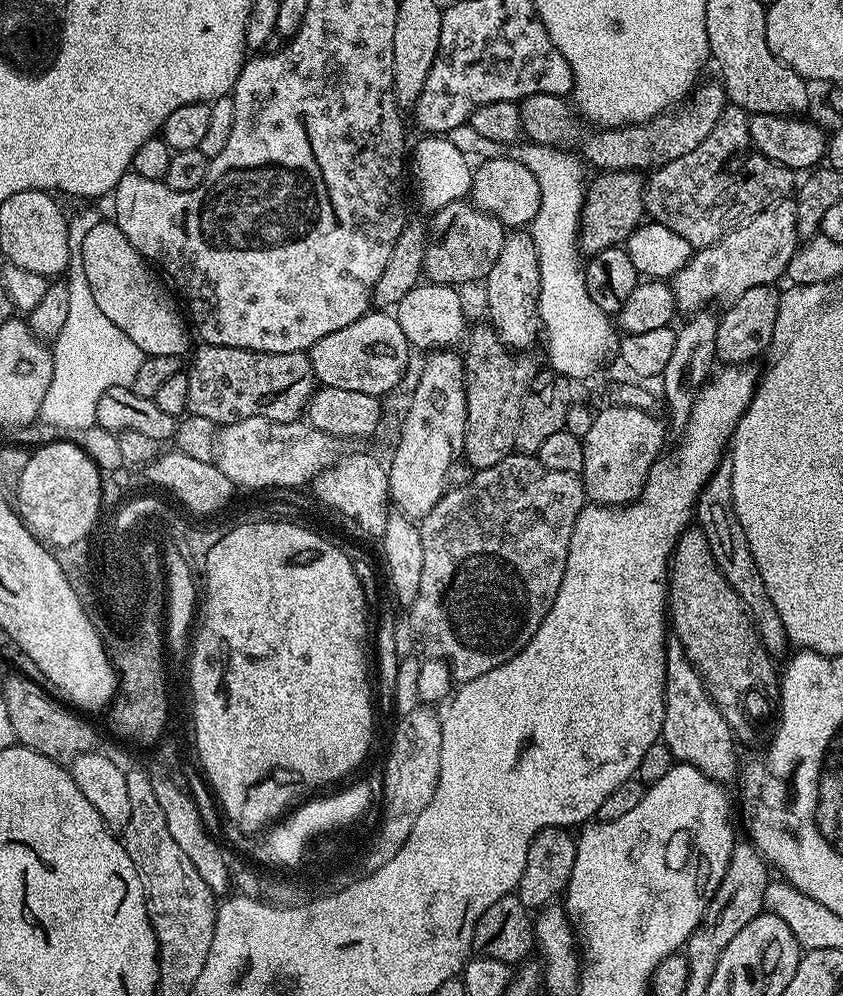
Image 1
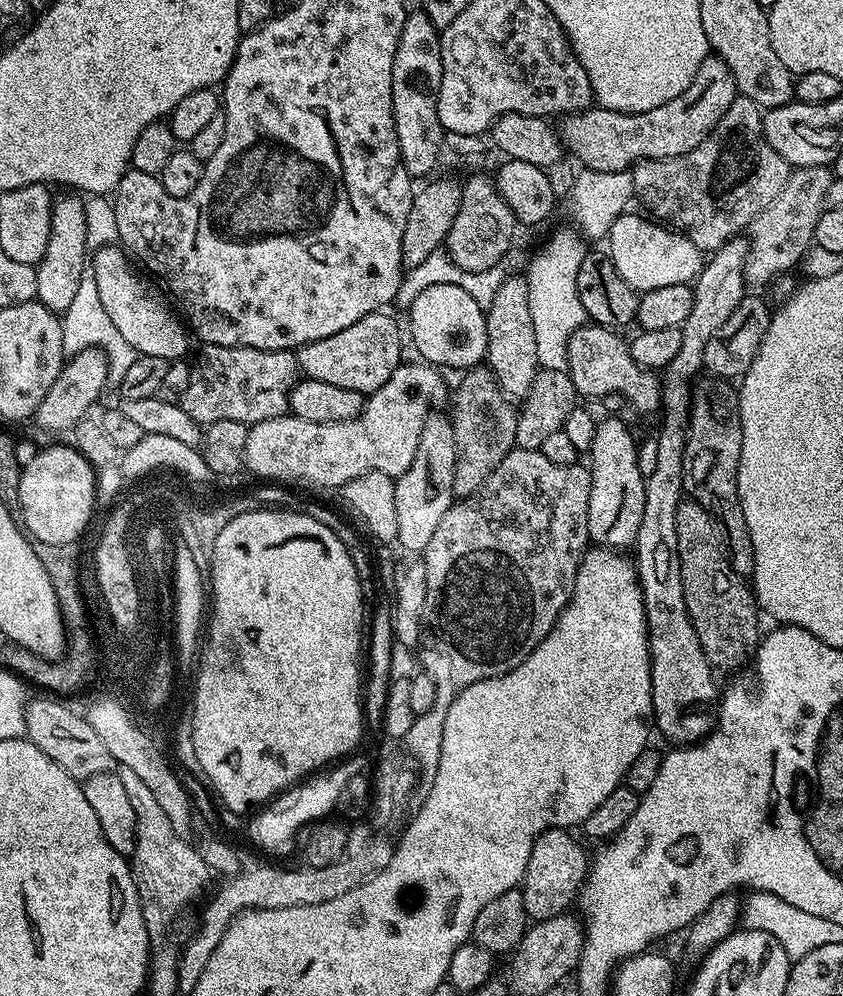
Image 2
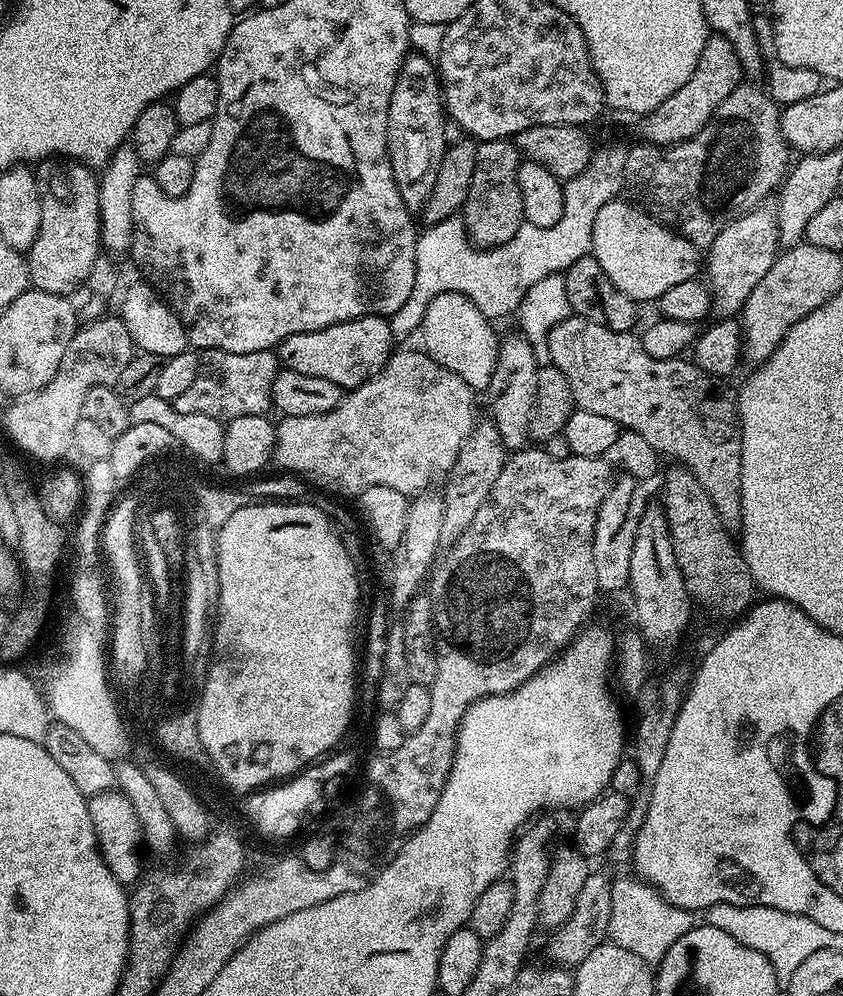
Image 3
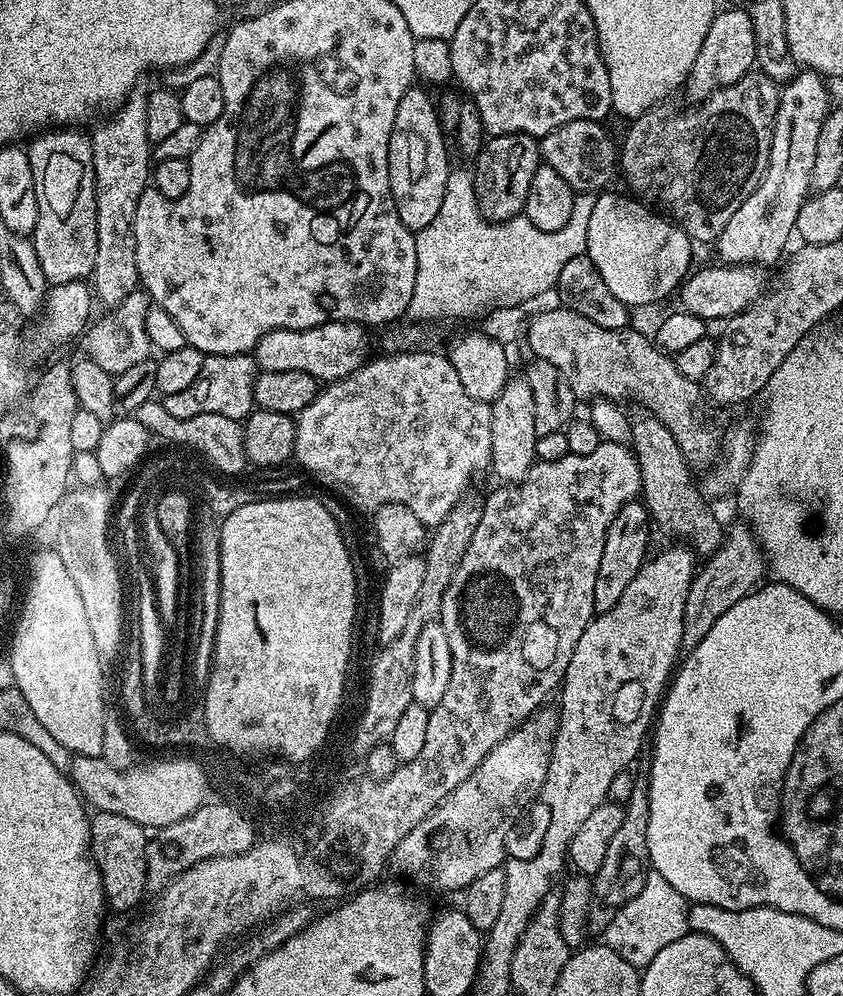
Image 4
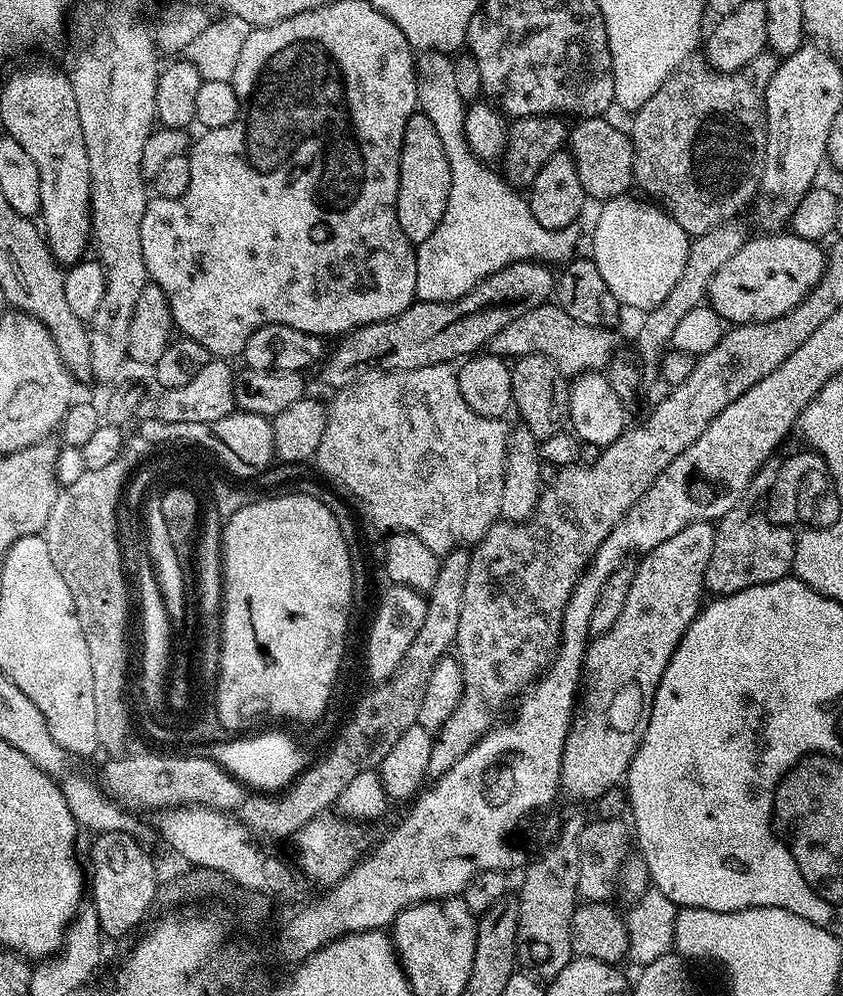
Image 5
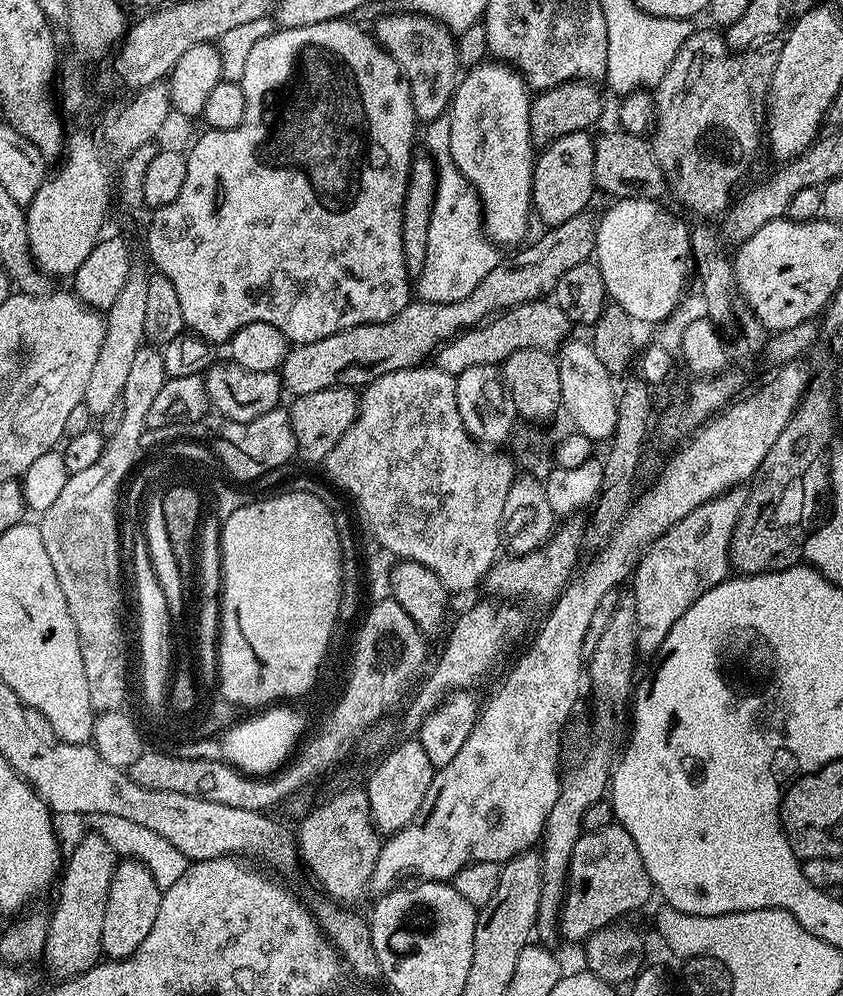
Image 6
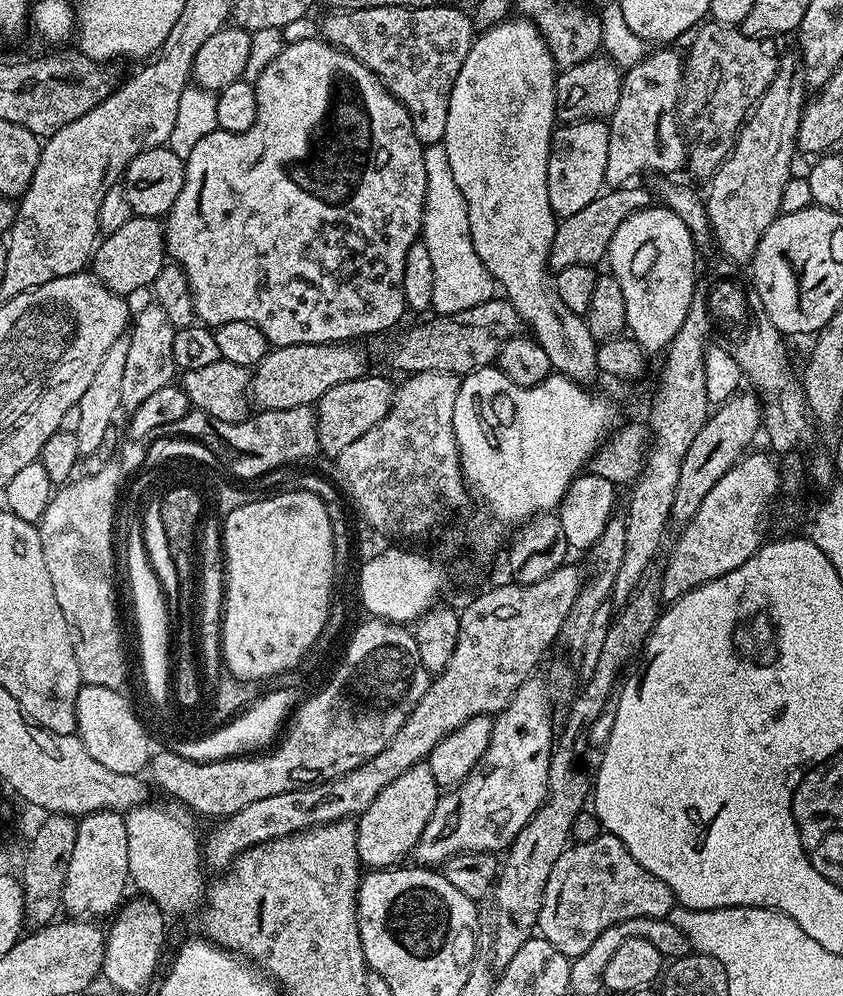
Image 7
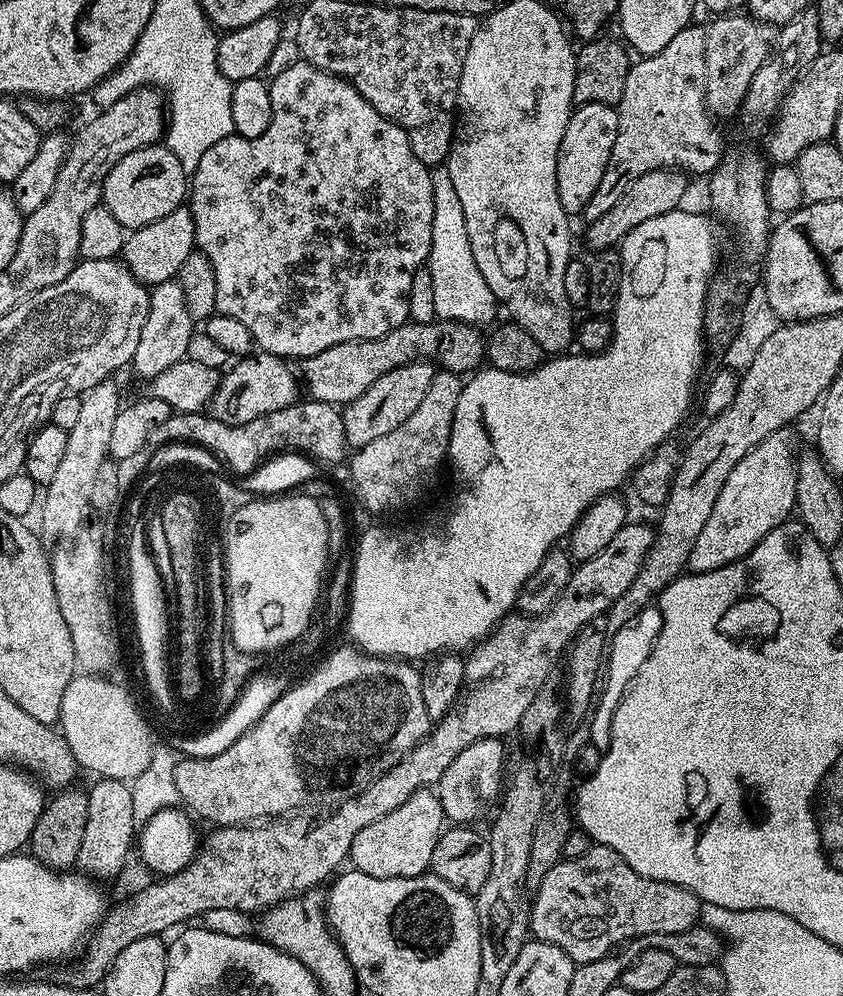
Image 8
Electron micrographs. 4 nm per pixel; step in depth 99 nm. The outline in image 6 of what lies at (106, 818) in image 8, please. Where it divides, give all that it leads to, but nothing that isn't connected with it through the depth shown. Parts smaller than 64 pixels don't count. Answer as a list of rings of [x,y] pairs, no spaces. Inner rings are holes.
[[[92,830],[88,834],[73,846],[69,856],[67,853],[58,880],[60,897],[56,900],[56,909],[50,912],[42,960],[48,963],[56,978],[81,976],[102,960],[102,922],[106,922],[106,902],[118,853],[99,833]]]

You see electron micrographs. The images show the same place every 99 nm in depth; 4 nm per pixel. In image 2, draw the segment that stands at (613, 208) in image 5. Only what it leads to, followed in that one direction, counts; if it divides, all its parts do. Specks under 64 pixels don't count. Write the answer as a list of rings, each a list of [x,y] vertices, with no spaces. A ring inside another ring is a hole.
[[[625,214],[612,223],[606,245],[618,274],[640,294],[658,290],[658,286],[691,285],[706,263],[700,248],[671,227],[648,220]]]

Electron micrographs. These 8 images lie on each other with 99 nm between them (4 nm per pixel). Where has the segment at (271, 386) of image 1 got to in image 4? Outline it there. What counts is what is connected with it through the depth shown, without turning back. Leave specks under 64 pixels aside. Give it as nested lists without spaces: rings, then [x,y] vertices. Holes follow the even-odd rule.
[[[230,354],[229,356],[205,356],[202,362],[202,370],[186,390],[178,394],[170,394],[163,397],[162,403],[166,414],[174,414],[174,418],[194,418],[198,414],[222,414],[225,418],[234,418],[243,421],[254,411],[256,399],[254,398],[254,386],[258,369],[256,361],[248,354]]]

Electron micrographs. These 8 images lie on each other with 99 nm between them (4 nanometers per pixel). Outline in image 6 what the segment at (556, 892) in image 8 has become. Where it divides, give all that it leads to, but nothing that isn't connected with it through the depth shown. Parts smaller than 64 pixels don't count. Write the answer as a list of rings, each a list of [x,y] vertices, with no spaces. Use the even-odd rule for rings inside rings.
[[[614,822],[610,826],[602,826],[602,830],[585,832],[578,838],[578,842],[574,842],[574,854],[570,854],[568,886],[564,890],[564,902],[560,906],[559,935],[568,940],[583,942],[598,929],[615,925],[619,916],[638,911],[651,898],[652,892],[654,896],[654,885],[642,862],[642,854],[638,854],[634,838],[626,834],[621,824]]]

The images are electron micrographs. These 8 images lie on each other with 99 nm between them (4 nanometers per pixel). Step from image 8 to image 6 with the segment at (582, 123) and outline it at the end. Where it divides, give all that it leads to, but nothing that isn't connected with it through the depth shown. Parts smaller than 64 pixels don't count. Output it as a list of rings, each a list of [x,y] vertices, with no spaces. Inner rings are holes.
[[[571,132],[562,134],[562,138],[551,140],[543,145],[544,152],[535,157],[532,166],[532,207],[535,215],[540,216],[544,226],[557,228],[562,222],[574,218],[574,214],[582,214],[589,207],[592,195],[597,195],[596,186],[596,141],[588,132]]]

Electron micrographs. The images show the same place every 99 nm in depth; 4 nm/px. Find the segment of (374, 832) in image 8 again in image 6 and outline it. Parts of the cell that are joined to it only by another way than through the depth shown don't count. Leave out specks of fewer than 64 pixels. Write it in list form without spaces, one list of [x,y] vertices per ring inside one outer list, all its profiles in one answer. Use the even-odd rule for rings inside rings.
[[[408,738],[397,748],[385,751],[379,757],[376,769],[368,776],[366,791],[370,798],[370,814],[381,834],[391,834],[402,830],[412,821],[414,814],[422,806],[422,798],[426,798],[426,790],[430,790],[430,782],[434,775],[434,769],[426,750],[422,750],[419,739]]]

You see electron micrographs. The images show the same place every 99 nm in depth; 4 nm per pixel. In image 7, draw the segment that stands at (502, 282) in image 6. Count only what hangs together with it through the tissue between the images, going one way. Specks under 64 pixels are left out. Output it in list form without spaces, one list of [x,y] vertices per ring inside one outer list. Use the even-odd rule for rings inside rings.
[[[636,186],[605,190],[598,198],[594,198],[594,202],[590,202],[590,206],[578,210],[578,214],[563,217],[557,223],[556,237],[548,255],[548,266],[553,273],[561,272],[566,266],[575,264],[596,266],[599,265],[599,260],[601,263],[607,257],[608,247],[614,238],[614,230],[618,230],[618,226],[622,226],[622,222],[626,222],[630,214],[640,212],[653,203],[654,196],[649,189],[648,193],[644,188],[632,187]],[[341,342],[273,347],[250,376],[250,396],[255,407],[260,410],[290,410],[303,404],[312,406],[322,398],[322,394],[326,394],[326,390],[330,390],[330,386],[360,379],[369,371],[368,356],[360,346],[356,342]]]

